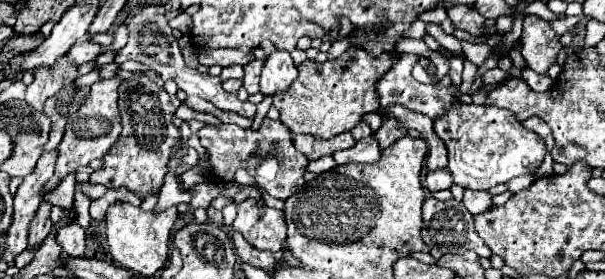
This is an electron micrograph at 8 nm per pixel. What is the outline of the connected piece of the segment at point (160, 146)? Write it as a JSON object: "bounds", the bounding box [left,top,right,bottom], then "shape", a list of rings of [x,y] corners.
{"bounds":[91,72,181,198],"shape":[[[139,72],[137,78],[129,78],[119,86],[117,104],[123,132],[111,146],[109,154],[103,158],[103,166],[95,174],[91,174],[91,182],[105,184],[107,188],[127,186],[131,192],[145,198],[163,186],[163,178],[167,174],[167,160],[173,146],[181,138],[177,126],[173,124],[173,116],[181,100],[167,94],[145,72]]]}

